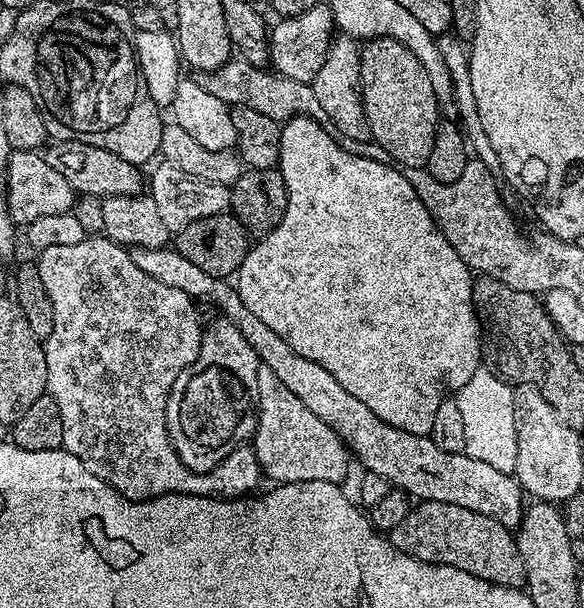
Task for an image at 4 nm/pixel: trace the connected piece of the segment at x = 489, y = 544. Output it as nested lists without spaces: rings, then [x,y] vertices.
[[[422,501],[414,504],[407,517],[397,527],[389,531],[387,536],[390,543],[399,551],[428,565],[459,567],[459,571],[467,571],[467,575],[475,575],[475,579],[483,579],[492,585],[502,585],[512,589],[524,586],[523,555],[519,555],[516,536],[510,529],[503,527],[503,523],[499,523],[487,515],[479,515],[479,511],[467,511],[467,507],[455,507],[455,503]]]

